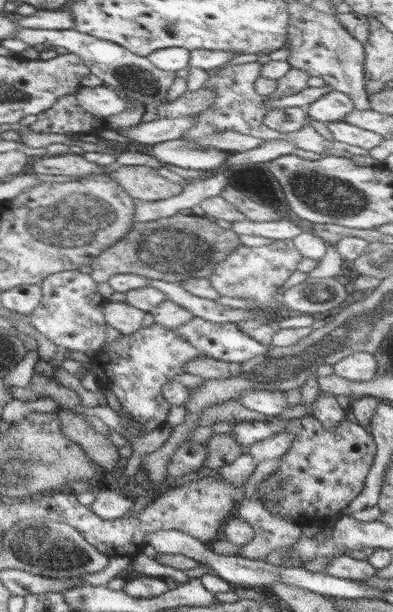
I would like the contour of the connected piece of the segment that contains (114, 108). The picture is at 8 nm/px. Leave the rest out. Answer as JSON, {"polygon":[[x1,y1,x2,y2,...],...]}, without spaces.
{"polygon":[[103,85,96,88,76,89,73,96,85,112,89,112,95,117,119,114,126,109,126,103,119,99,116,91]]}

